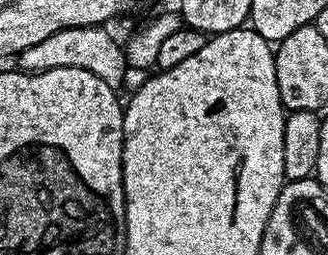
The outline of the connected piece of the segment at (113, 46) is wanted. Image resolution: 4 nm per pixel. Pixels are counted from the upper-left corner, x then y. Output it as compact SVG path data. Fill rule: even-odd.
M84 26L83 28L63 29L52 33L40 44L27 48L17 57L18 69L25 73L50 71L51 68L81 67L101 80L112 90L124 87L124 76L127 70L124 47L107 32L106 27Z

